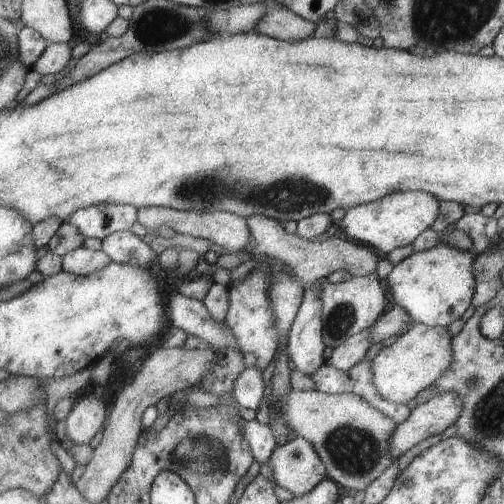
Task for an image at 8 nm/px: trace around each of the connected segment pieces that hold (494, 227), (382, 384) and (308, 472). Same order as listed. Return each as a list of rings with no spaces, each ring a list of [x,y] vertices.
[[[466,213],[456,222],[456,229],[470,236],[478,253],[488,247],[497,245],[502,239],[499,237],[501,229],[498,227],[497,218],[487,217],[482,213]]]
[[[416,322],[391,346],[380,349],[371,365],[373,381],[381,397],[406,405],[412,398],[416,398],[420,391],[432,386],[452,364],[452,339],[448,327],[431,327]]]
[[[298,436],[277,445],[268,464],[274,478],[272,482],[290,490],[296,497],[310,492],[327,476],[325,464],[306,437]]]

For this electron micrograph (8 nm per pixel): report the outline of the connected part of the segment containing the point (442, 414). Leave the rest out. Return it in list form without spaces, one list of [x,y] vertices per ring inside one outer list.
[[[452,391],[438,393],[428,402],[418,405],[404,422],[396,425],[389,438],[389,453],[393,460],[425,438],[440,434],[454,424],[460,416],[462,405],[462,399]]]

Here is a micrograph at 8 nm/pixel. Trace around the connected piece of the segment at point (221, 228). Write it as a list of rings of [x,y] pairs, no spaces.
[[[142,207],[138,209],[138,222],[148,230],[168,226],[176,233],[190,234],[195,237],[207,238],[214,244],[219,244],[228,253],[244,250],[250,240],[251,230],[248,228],[247,220],[239,214],[226,211],[202,212],[198,210],[176,210],[170,207]]]

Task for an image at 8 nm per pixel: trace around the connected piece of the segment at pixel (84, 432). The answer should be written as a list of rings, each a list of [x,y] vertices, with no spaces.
[[[84,396],[77,399],[67,417],[68,437],[74,444],[88,445],[98,434],[98,430],[104,426],[104,420],[106,420],[106,408],[98,398]]]

